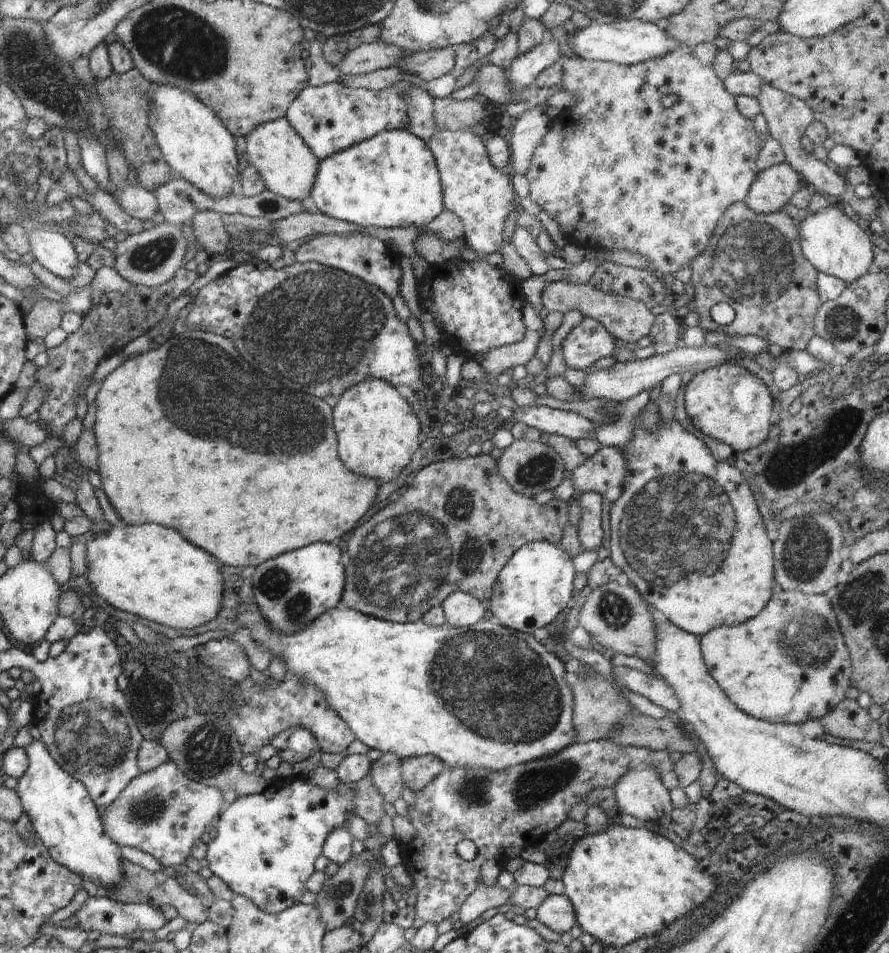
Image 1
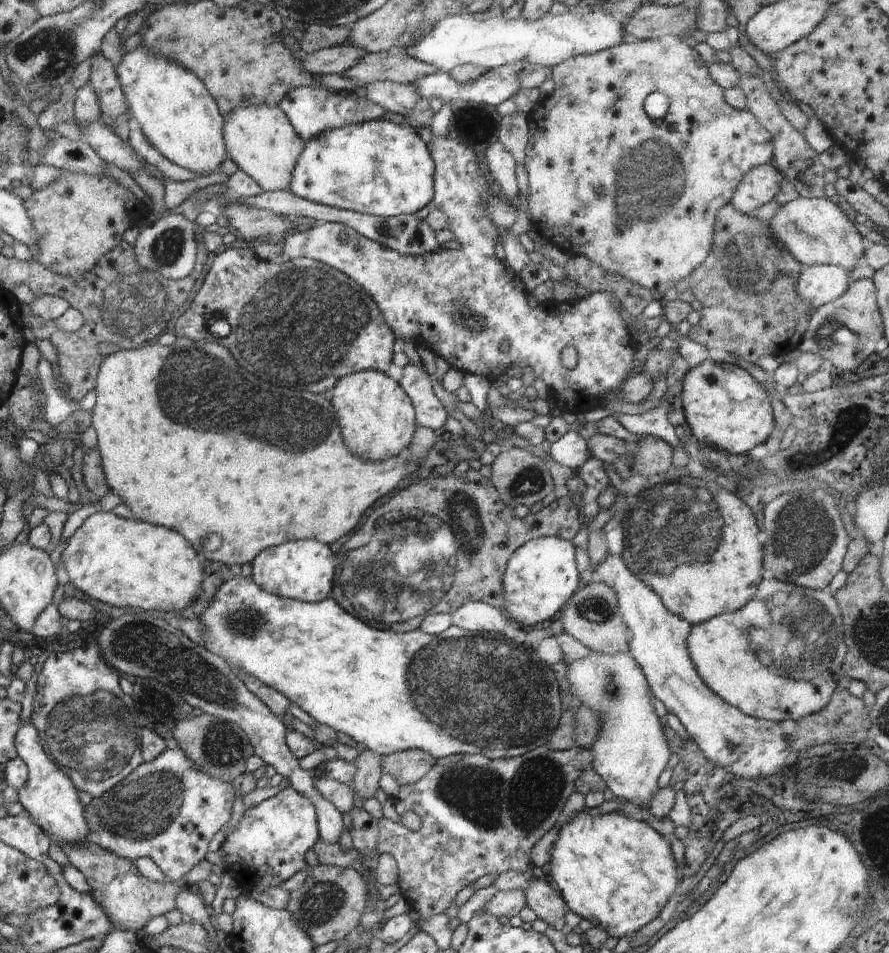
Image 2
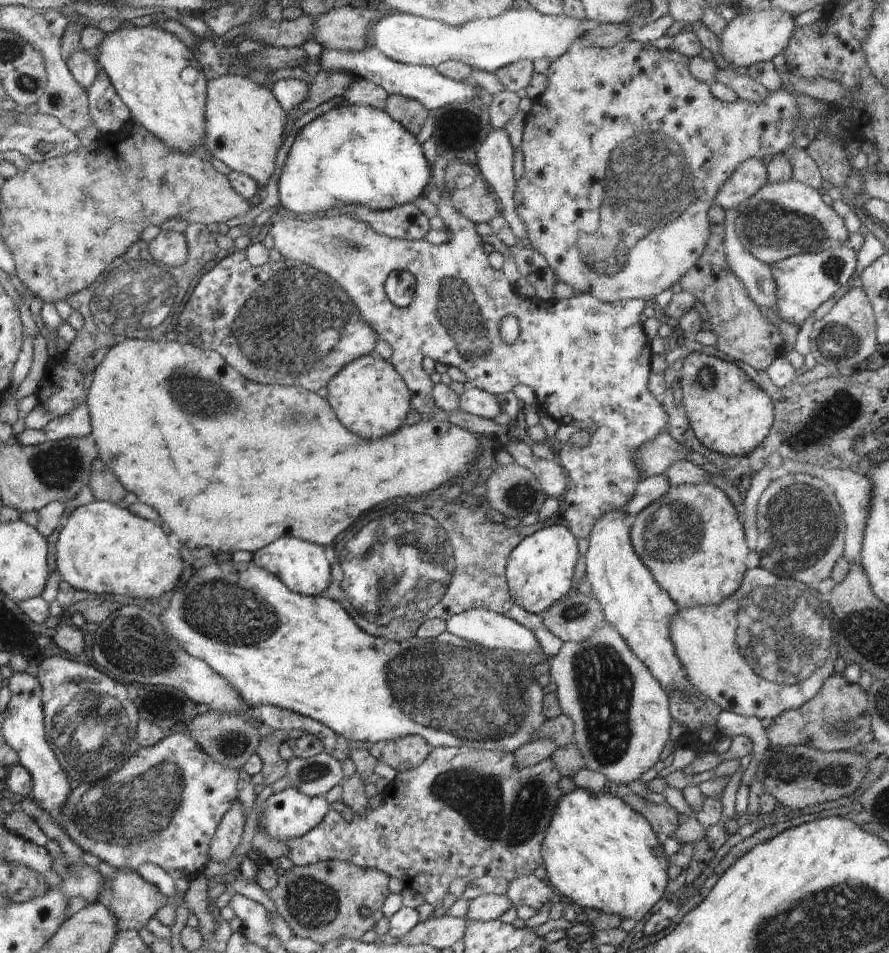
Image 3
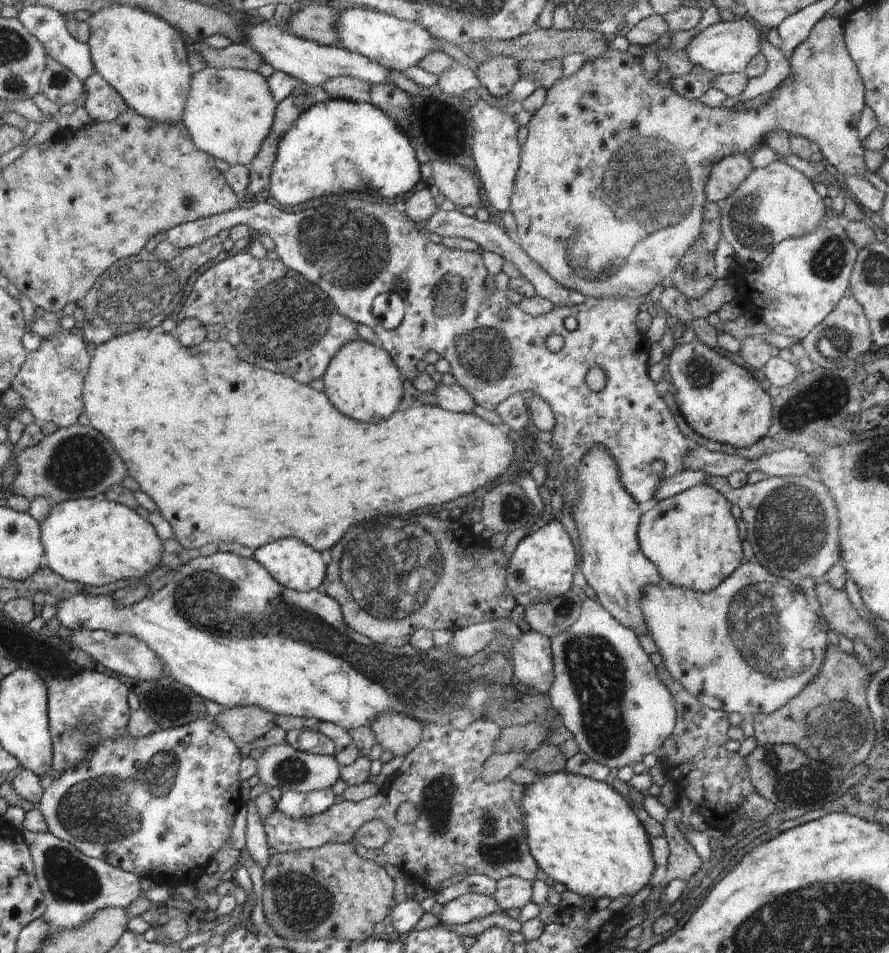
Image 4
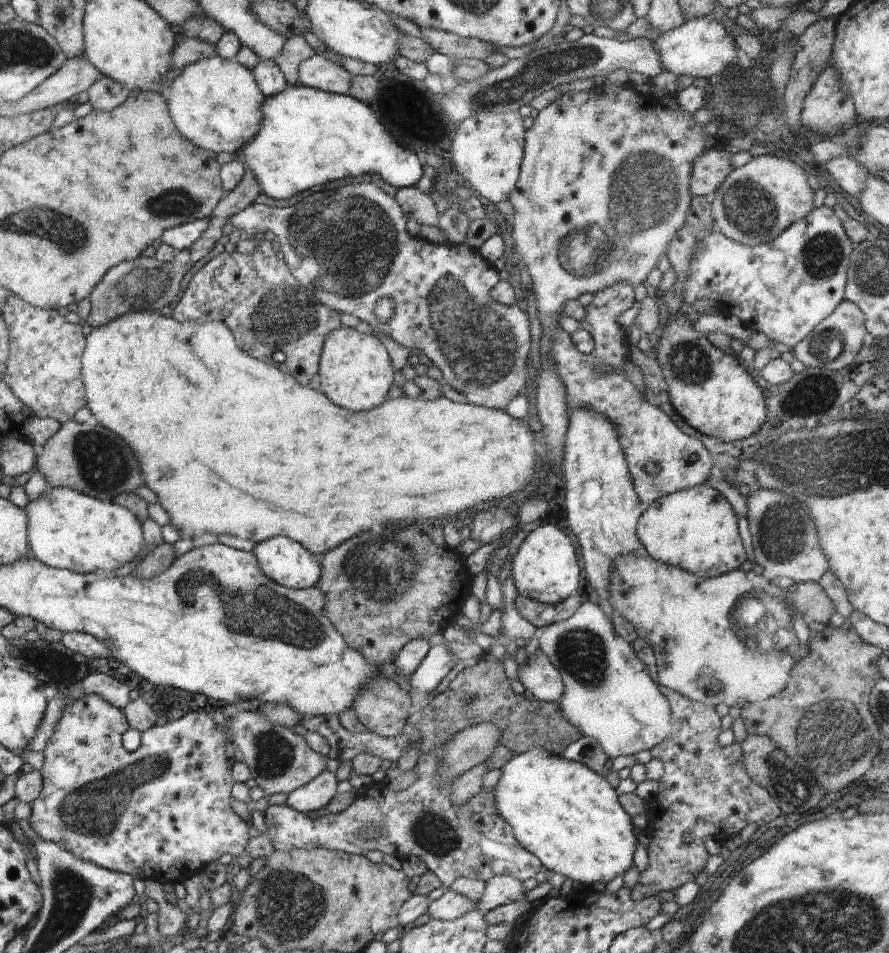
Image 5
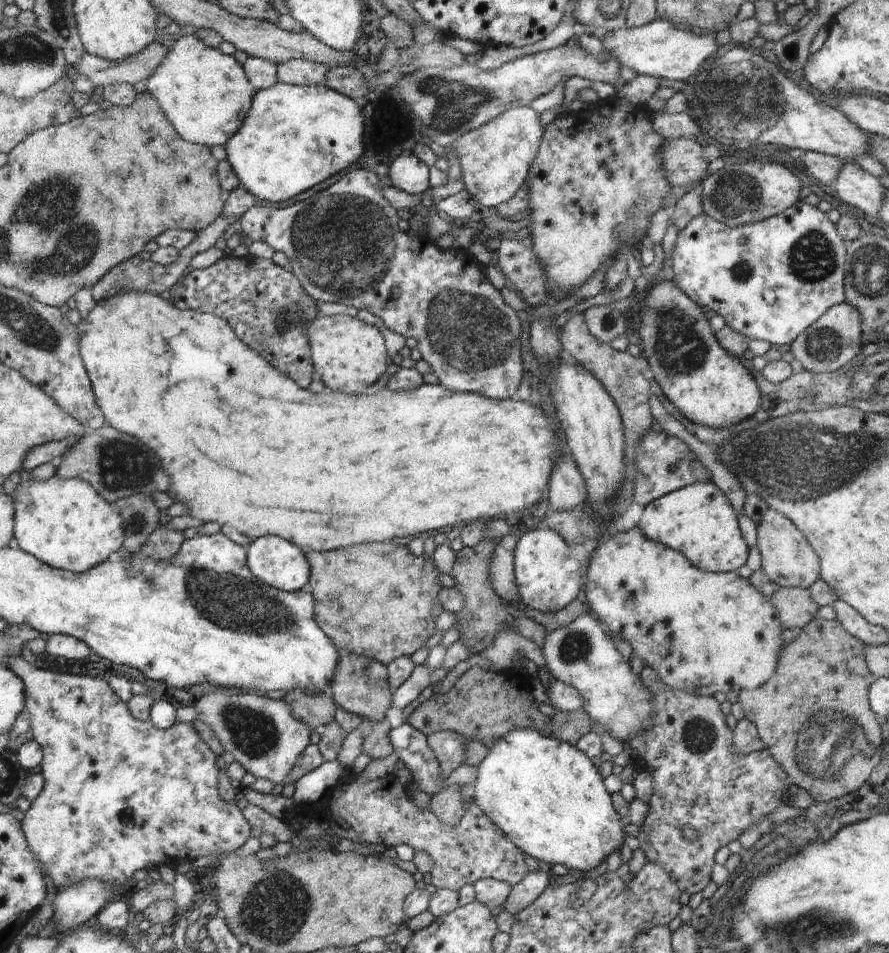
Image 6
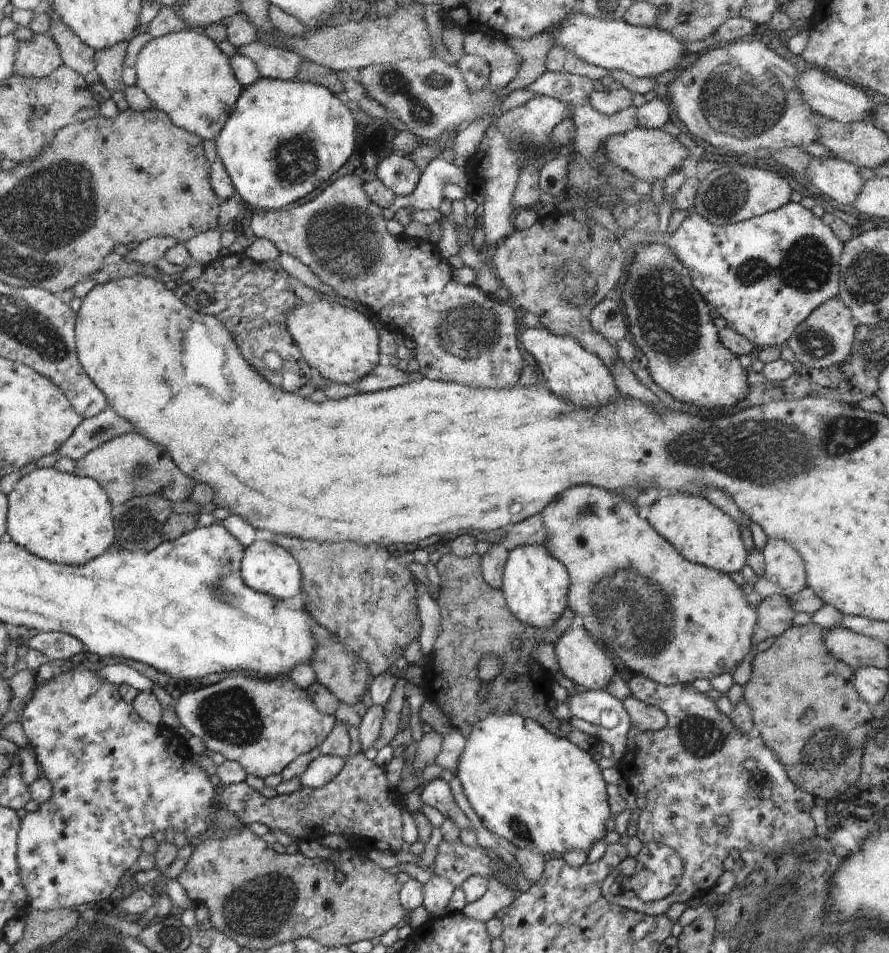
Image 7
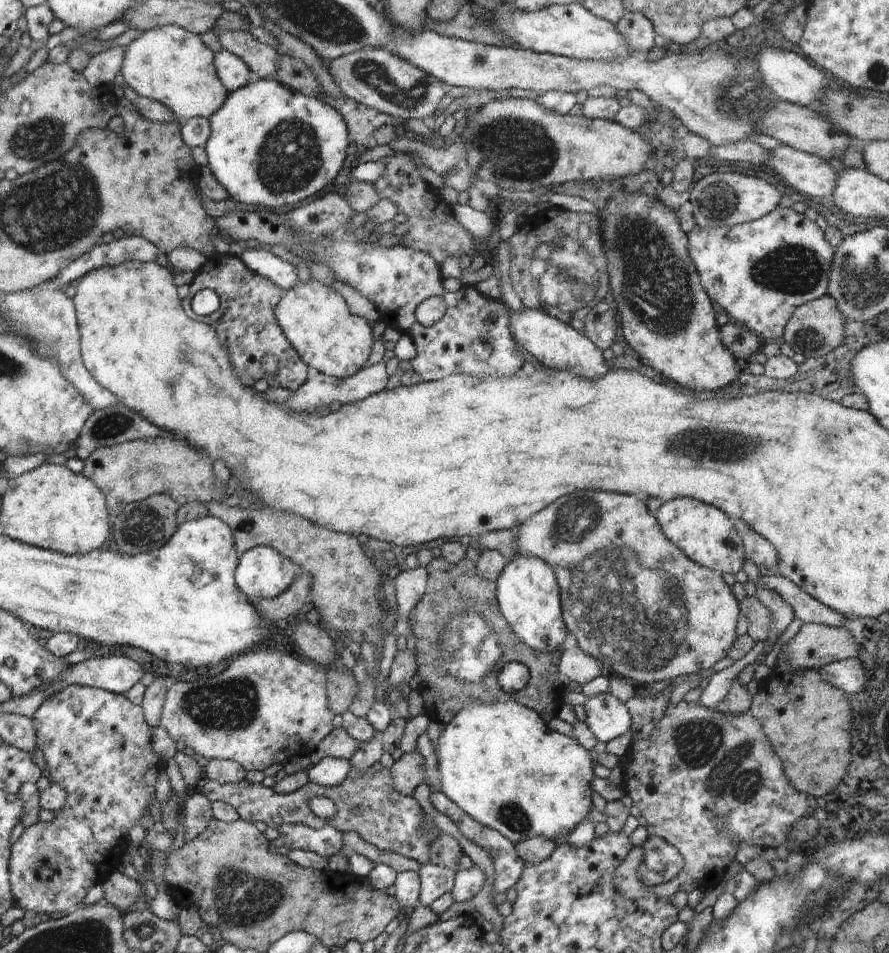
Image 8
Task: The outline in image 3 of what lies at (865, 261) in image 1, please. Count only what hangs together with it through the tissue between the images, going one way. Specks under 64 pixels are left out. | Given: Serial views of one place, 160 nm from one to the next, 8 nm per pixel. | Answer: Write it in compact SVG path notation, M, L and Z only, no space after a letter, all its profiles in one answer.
M792 181L772 184L767 182L757 193L749 198L737 210L740 214L736 223L742 246L758 260L771 265L792 255L800 253L815 253L826 249L849 244L851 235L829 200L820 195L817 190L805 184Z

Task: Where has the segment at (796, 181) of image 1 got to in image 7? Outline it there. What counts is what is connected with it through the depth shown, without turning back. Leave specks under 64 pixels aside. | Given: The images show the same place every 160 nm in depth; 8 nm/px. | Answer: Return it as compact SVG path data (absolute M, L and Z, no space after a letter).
M638 127L621 135L610 135L602 144L610 157L618 166L633 174L637 179L653 183L655 180L663 180L681 169L682 162L690 156L687 146L664 129L647 129Z

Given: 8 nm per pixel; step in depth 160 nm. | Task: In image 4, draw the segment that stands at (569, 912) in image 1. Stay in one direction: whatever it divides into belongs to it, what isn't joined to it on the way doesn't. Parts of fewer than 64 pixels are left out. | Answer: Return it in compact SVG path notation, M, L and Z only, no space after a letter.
M506 877L497 882L497 889L492 896L502 912L510 908L518 910L532 901L532 883L520 877Z

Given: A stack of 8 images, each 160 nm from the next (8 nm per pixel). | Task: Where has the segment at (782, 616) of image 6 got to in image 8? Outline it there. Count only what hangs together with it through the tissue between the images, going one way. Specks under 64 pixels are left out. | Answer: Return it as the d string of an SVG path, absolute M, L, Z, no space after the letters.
M746 596L740 602L742 616L748 617L747 633L750 638L756 642L766 641L770 636L771 612L767 606L764 606L758 597Z

